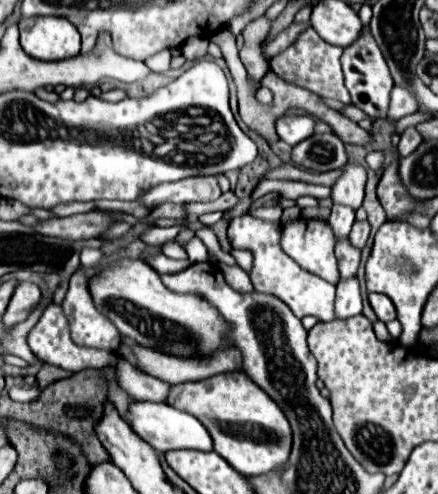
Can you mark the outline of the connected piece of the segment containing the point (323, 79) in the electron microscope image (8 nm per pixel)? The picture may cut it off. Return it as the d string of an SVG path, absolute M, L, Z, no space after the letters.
M307 28L297 38L295 44L291 44L279 56L271 58L271 70L291 84L317 92L321 98L333 98L333 100L341 100L343 104L349 104L351 97L343 84L343 70L341 70L341 62L339 62L341 52L343 52L343 48L327 44L313 28Z

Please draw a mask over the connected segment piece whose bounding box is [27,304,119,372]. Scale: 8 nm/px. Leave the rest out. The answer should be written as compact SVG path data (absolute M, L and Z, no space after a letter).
M49 304L41 316L41 320L33 326L33 330L27 336L27 344L33 350L33 354L53 366L59 366L69 372L79 372L83 368L105 368L105 366L115 366L119 362L119 356L113 350L97 350L97 348L87 348L79 346L71 340L71 330L69 330L69 320L59 304Z

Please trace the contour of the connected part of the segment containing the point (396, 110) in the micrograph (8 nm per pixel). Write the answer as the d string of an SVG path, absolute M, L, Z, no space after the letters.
M395 86L391 92L391 112L389 120L399 120L407 114L413 114L419 110L419 100L417 96L407 88L407 86Z

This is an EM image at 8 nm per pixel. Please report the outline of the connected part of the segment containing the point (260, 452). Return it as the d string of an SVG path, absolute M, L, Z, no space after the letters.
M241 370L217 374L217 376L207 378L203 382L179 384L179 386L173 386L173 388L175 388L175 392L171 392L171 400L167 400L167 404L175 406L179 410L191 412L195 418L199 418L201 424L211 432L215 452L219 456L223 456L237 472L241 472L245 476L261 476L261 474L269 474L269 472L281 468L289 460L293 436L291 436L291 424L287 422L287 416L277 406L277 402L271 400Z

